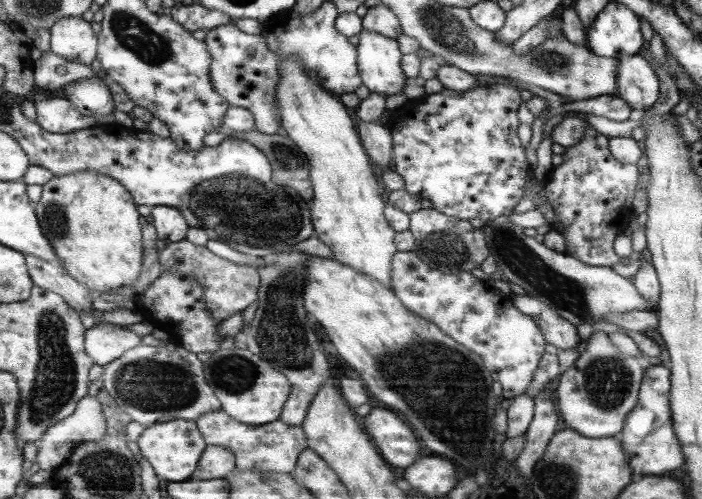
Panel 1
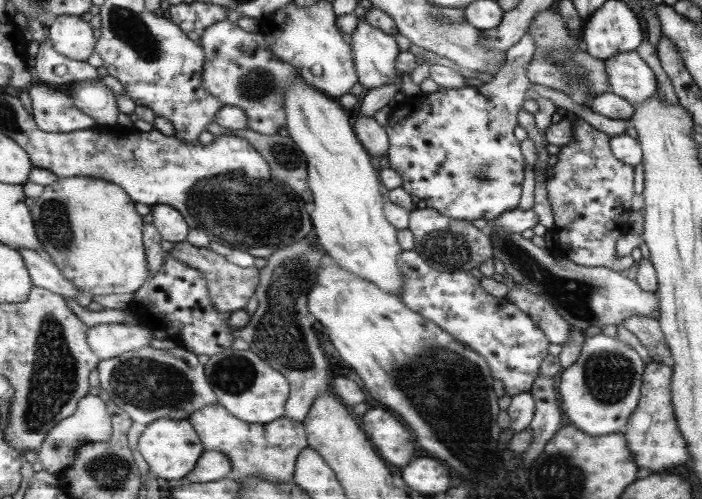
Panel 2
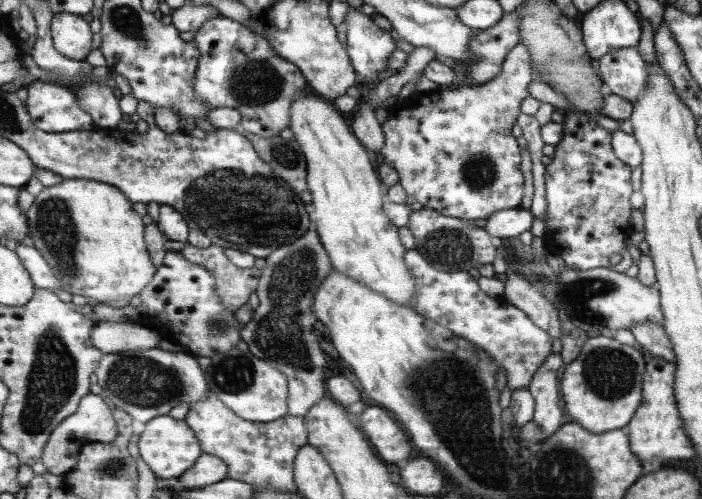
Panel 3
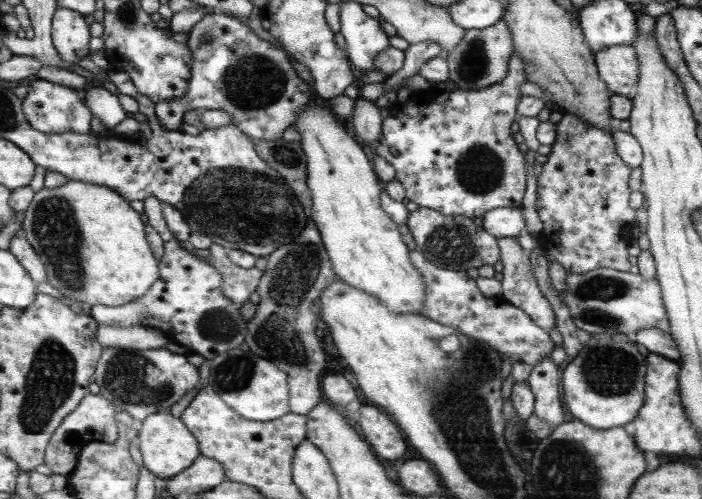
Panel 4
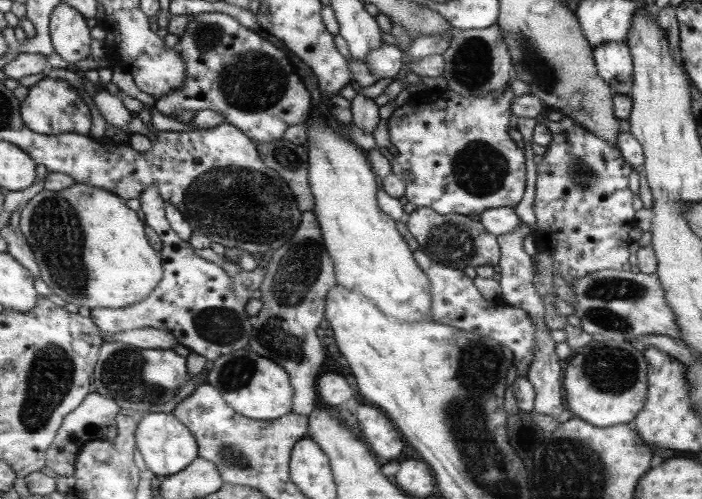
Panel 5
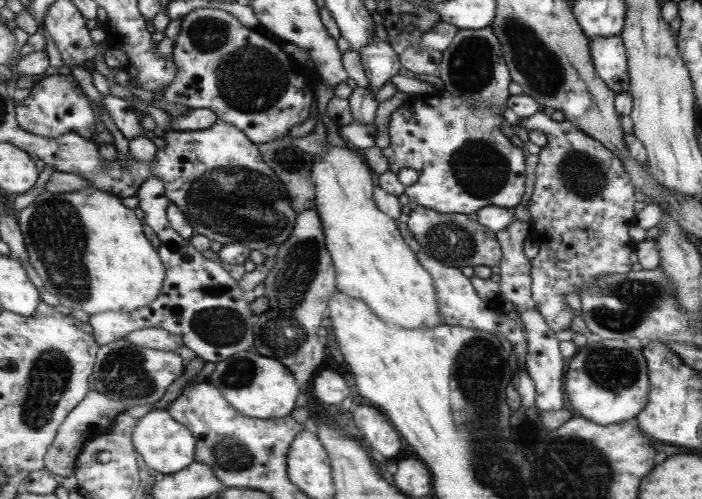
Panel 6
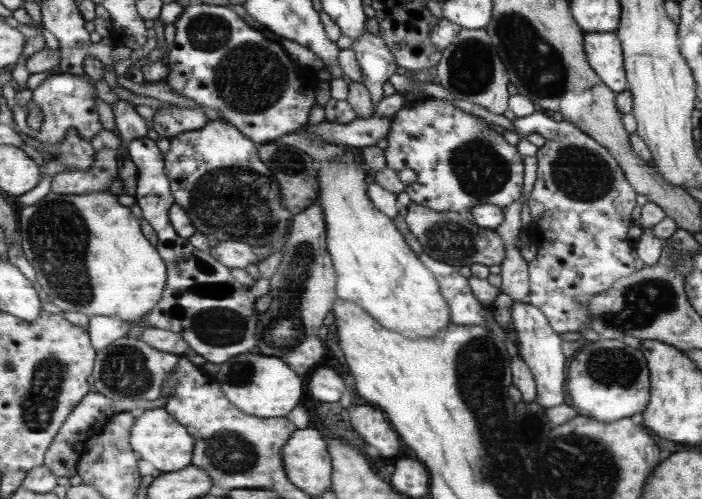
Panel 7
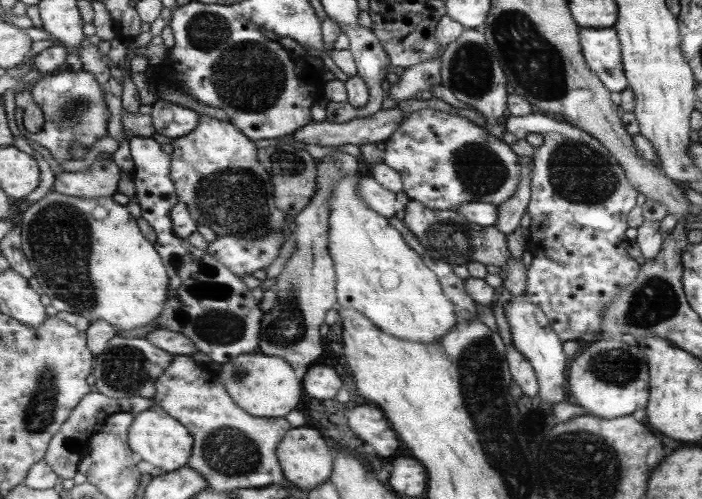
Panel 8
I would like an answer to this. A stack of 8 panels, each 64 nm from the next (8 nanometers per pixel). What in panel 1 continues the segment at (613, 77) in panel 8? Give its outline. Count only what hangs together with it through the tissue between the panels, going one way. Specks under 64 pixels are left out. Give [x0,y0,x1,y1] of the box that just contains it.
[615,55,659,110]

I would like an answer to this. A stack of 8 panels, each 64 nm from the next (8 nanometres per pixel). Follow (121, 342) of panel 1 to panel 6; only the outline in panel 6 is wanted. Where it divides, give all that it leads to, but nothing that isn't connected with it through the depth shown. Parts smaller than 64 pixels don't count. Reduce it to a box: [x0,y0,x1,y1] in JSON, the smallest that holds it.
[124,327,183,352]

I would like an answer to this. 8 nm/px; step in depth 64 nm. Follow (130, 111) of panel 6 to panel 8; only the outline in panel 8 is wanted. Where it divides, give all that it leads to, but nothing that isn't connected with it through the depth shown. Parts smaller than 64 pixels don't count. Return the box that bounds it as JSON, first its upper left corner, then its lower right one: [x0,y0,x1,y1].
[111,109,154,172]

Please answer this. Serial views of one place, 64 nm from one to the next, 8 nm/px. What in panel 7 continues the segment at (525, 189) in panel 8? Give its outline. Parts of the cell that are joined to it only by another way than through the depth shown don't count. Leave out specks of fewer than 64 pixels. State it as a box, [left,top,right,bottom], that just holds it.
[495,199,528,303]

